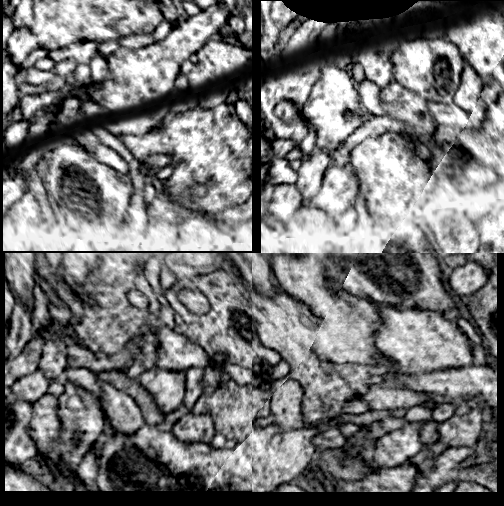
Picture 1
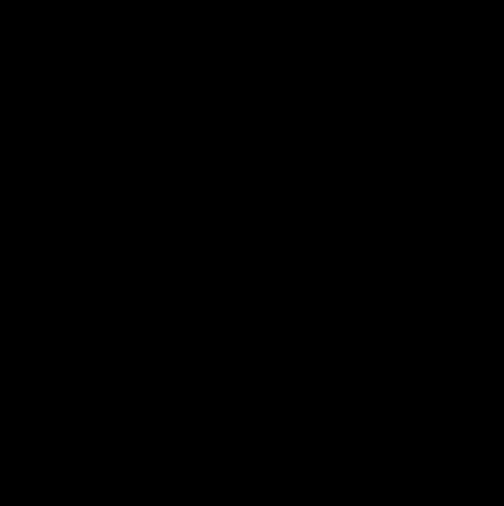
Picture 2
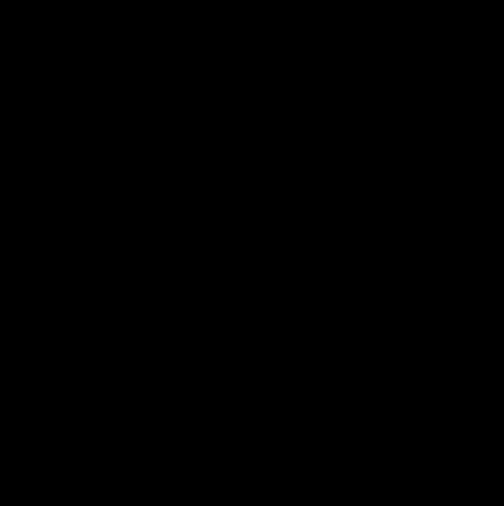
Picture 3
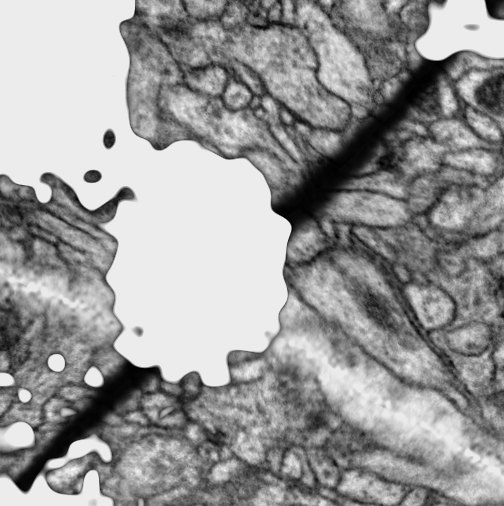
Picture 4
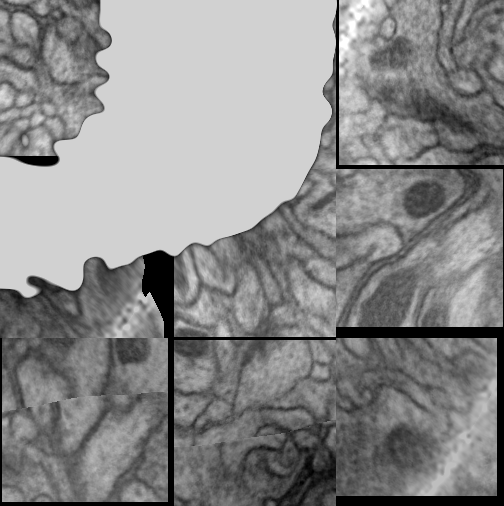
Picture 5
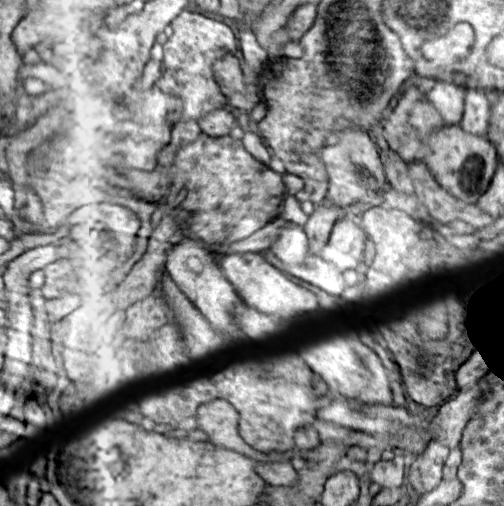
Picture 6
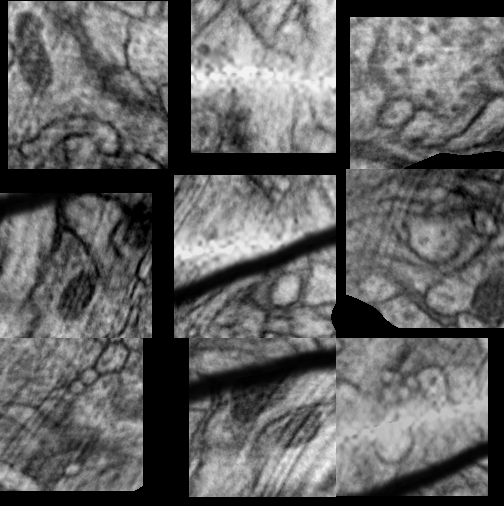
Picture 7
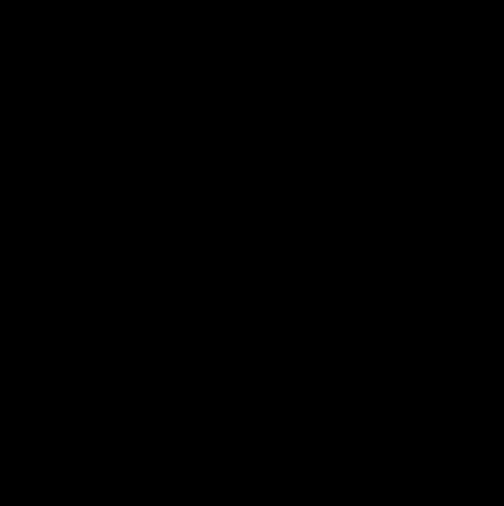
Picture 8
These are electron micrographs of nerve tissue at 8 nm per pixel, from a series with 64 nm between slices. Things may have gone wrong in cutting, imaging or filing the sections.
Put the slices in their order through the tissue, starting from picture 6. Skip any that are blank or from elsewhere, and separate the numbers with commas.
6, 1, 5, 7, 4

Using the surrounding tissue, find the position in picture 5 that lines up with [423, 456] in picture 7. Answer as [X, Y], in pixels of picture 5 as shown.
[343, 350]

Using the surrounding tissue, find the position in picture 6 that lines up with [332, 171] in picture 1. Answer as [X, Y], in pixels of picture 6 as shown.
[341, 226]

